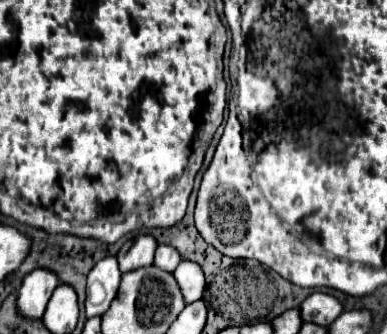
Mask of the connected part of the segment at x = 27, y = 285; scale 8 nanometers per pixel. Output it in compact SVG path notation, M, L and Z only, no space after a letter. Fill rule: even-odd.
M35 268L31 274L25 276L19 288L19 298L17 298L19 312L27 318L41 318L57 286L59 286L57 272L49 268Z

